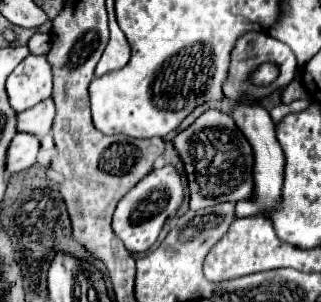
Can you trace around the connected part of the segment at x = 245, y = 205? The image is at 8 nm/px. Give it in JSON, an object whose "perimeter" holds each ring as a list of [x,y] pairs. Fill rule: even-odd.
{"perimeter":[[[237,102],[233,108],[233,120],[241,128],[241,132],[247,136],[247,140],[253,146],[255,152],[255,168],[253,168],[253,180],[255,180],[255,198],[249,202],[239,202],[237,218],[255,216],[259,212],[265,212],[267,208],[275,206],[281,198],[281,184],[283,184],[283,168],[285,168],[285,156],[283,150],[275,138],[275,124],[269,116],[269,112],[259,102]]]}

